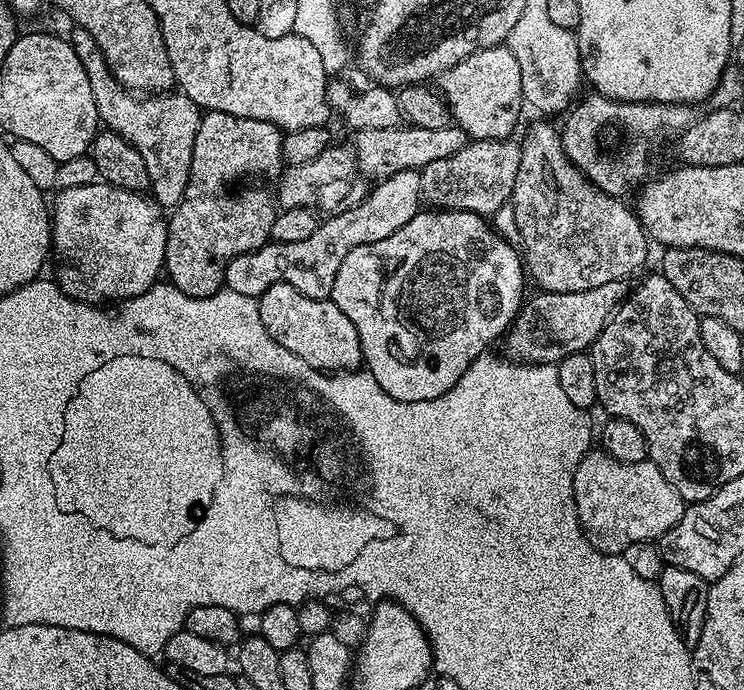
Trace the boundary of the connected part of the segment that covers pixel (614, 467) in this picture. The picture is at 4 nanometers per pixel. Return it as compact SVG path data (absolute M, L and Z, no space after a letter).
M589 450L578 462L572 479L572 493L574 494L574 506L580 519L580 529L599 552L609 554L622 554L634 542L656 542L665 536L682 518L686 507L686 501L680 497L678 490L666 482L662 470L651 460L634 462L622 460L613 456L607 450Z

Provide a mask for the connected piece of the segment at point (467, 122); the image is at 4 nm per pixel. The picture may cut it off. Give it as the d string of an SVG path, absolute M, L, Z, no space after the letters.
M507 46L483 48L458 62L450 70L441 72L438 77L438 88L448 109L452 112L455 127L467 132L472 140L507 140L513 135L516 123L520 120L520 108L525 107L522 94L522 73L518 71L518 58Z

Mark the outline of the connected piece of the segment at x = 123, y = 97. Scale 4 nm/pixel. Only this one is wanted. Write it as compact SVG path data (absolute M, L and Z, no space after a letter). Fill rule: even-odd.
M73 27L71 31L70 43L74 54L78 54L78 62L82 62L86 70L86 78L90 78L90 94L94 94L94 106L100 115L101 125L107 131L126 138L126 142L142 154L142 162L146 162L146 170L150 170L151 199L161 208L171 210L172 200L186 194L201 109L183 94L148 94L141 98L135 91L128 91L115 80L91 34L85 28Z

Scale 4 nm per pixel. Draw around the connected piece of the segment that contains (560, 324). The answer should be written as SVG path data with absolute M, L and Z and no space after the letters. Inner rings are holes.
M627 279L615 280L581 292L537 291L537 296L533 300L531 297L512 321L503 341L503 355L517 364L556 364L564 356L588 352L628 296L628 283Z

